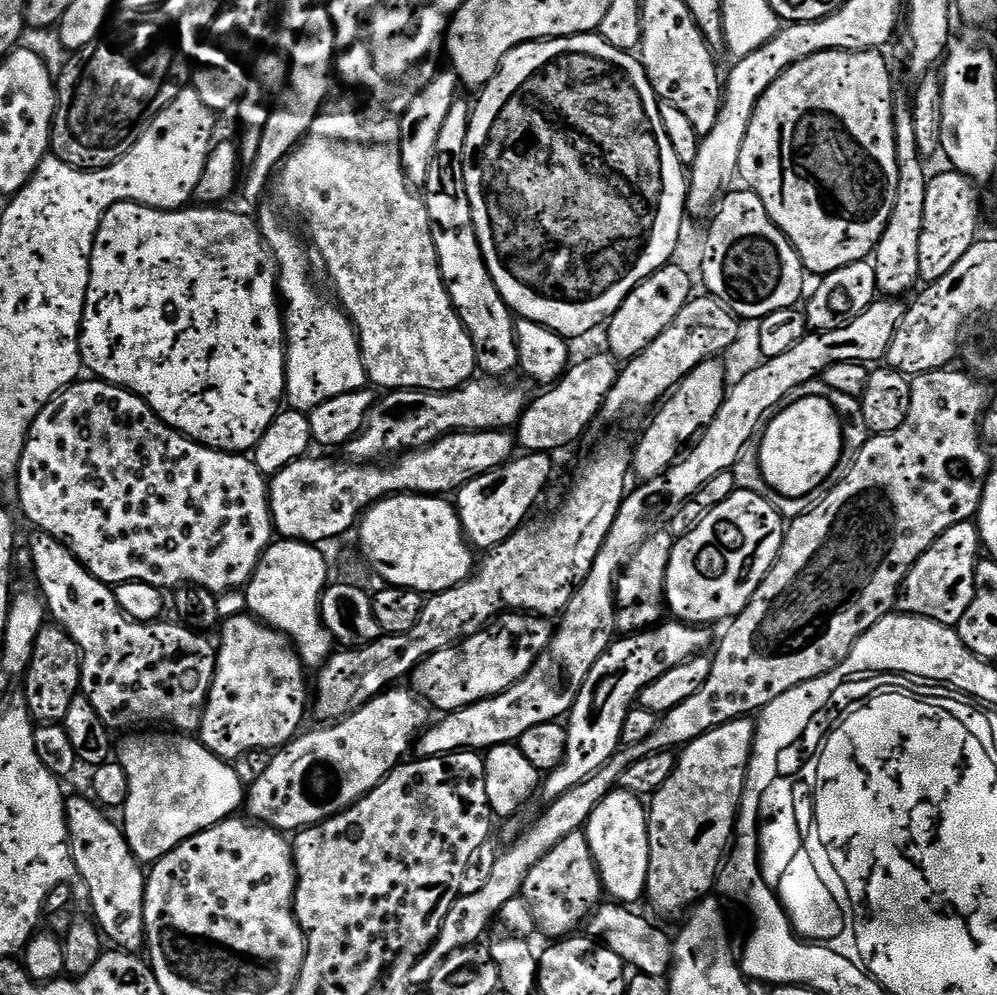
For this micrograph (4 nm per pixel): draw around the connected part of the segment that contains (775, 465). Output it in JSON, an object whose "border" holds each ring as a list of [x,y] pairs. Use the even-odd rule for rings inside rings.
{"border":[[[827,395],[804,396],[801,400],[795,400],[781,407],[767,421],[760,462],[766,482],[778,494],[802,498],[821,487],[838,466],[843,454],[843,426],[841,413]]]}

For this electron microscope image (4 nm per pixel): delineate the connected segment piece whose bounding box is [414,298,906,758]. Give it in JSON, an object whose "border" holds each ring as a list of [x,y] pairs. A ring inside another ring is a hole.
{"border":[[[878,298],[870,307],[862,310],[858,318],[846,326],[838,326],[838,330],[809,331],[802,342],[798,342],[798,346],[790,346],[790,350],[786,350],[786,354],[778,354],[778,358],[764,360],[742,382],[731,385],[714,422],[710,422],[710,426],[700,433],[695,443],[663,477],[643,481],[636,486],[640,488],[633,487],[625,495],[618,510],[618,518],[614,518],[614,526],[610,526],[610,534],[606,534],[606,542],[602,550],[598,550],[598,558],[594,558],[594,566],[590,566],[586,582],[582,582],[574,598],[570,598],[559,617],[560,625],[555,625],[552,640],[536,659],[532,669],[502,694],[447,713],[437,724],[435,721],[415,741],[415,755],[420,758],[444,756],[448,752],[487,750],[499,744],[516,744],[522,734],[526,734],[526,730],[533,726],[542,726],[542,722],[563,721],[572,711],[582,690],[582,682],[586,682],[586,674],[594,670],[594,662],[598,662],[612,641],[617,639],[616,582],[637,549],[644,545],[646,538],[661,531],[672,521],[690,494],[706,486],[710,478],[732,471],[754,430],[759,424],[765,423],[769,413],[779,409],[793,395],[791,392],[795,388],[810,383],[815,376],[816,379],[823,377],[824,371],[838,362],[872,366],[883,361],[906,311],[905,305],[900,303],[896,298]]]}

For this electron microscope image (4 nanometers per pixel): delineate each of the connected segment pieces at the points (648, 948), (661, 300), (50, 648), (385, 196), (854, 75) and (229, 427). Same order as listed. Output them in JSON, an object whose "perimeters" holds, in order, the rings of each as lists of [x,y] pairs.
{"perimeters":[[[[604,902],[588,917],[586,932],[591,939],[605,944],[618,958],[622,958],[629,969],[645,972],[651,976],[667,977],[673,966],[672,949],[674,940],[667,936],[656,924],[651,924],[644,916],[632,912],[631,907],[619,902]]],[[[669,262],[654,274],[650,274],[650,278],[641,282],[625,298],[622,306],[618,306],[616,313],[608,317],[607,351],[620,362],[627,362],[642,354],[642,350],[646,350],[646,346],[650,346],[650,342],[654,342],[654,338],[658,338],[658,334],[662,334],[662,330],[666,330],[666,326],[674,322],[674,318],[678,318],[678,310],[688,304],[693,295],[691,292],[692,276],[686,269],[679,268],[676,262]]],[[[55,622],[45,623],[34,642],[34,654],[28,670],[22,677],[24,697],[22,703],[28,709],[33,721],[40,724],[58,724],[66,718],[70,702],[81,695],[80,691],[80,651],[70,638],[70,634]]],[[[340,108],[340,109],[338,109],[338,110],[337,110],[337,112],[329,112],[329,110],[324,110],[324,111],[322,111],[322,112],[320,112],[320,114],[319,114],[319,115],[318,115],[318,116],[316,116],[316,117],[315,117],[315,118],[314,118],[314,122],[313,122],[313,125],[312,125],[312,126],[310,126],[310,128],[309,128],[309,130],[308,130],[308,132],[307,132],[307,134],[305,134],[305,136],[304,136],[304,138],[303,138],[303,140],[301,140],[301,142],[300,142],[300,143],[299,143],[299,144],[298,144],[298,145],[296,145],[296,147],[295,147],[295,148],[293,148],[293,149],[292,149],[292,152],[291,152],[291,153],[289,153],[289,155],[288,155],[288,156],[287,156],[287,159],[286,159],[286,160],[284,160],[284,162],[283,162],[283,164],[282,164],[282,167],[281,167],[281,168],[280,168],[280,169],[279,169],[279,172],[278,172],[278,184],[279,184],[279,180],[280,180],[280,200],[281,200],[281,202],[282,202],[282,203],[284,203],[284,204],[285,204],[285,206],[286,206],[286,207],[288,207],[288,208],[289,208],[289,210],[290,210],[290,211],[292,211],[292,212],[293,212],[293,214],[294,214],[294,215],[296,215],[296,216],[297,216],[297,218],[298,218],[298,219],[300,219],[300,220],[301,220],[301,222],[302,222],[302,223],[304,223],[304,228],[305,228],[305,230],[306,230],[306,231],[308,231],[308,236],[309,236],[309,237],[308,237],[308,236],[307,236],[307,239],[308,239],[308,240],[309,240],[309,241],[310,241],[310,244],[311,244],[311,240],[310,240],[310,239],[312,239],[312,244],[313,244],[313,246],[314,246],[314,247],[316,247],[316,252],[317,252],[317,254],[318,254],[318,255],[320,255],[320,260],[321,260],[321,262],[322,262],[322,263],[324,263],[324,268],[325,268],[325,270],[326,270],[326,271],[328,271],[328,280],[329,280],[329,282],[330,282],[330,283],[332,283],[332,288],[333,288],[333,290],[334,290],[334,291],[336,291],[336,296],[337,296],[337,297],[336,297],[336,296],[335,296],[335,299],[336,299],[336,300],[337,300],[337,301],[338,301],[338,304],[339,304],[339,307],[341,307],[341,308],[343,308],[343,310],[344,310],[344,313],[346,313],[346,315],[347,315],[347,316],[348,316],[348,319],[349,319],[349,320],[351,320],[351,322],[352,322],[352,327],[353,327],[353,328],[355,328],[355,330],[356,330],[356,336],[357,336],[357,338],[358,338],[358,339],[360,339],[360,353],[361,353],[361,354],[362,354],[362,358],[363,358],[363,359],[364,359],[364,369],[365,369],[365,370],[366,370],[366,374],[367,374],[367,375],[368,375],[368,379],[369,379],[369,381],[371,381],[371,383],[372,383],[372,384],[373,384],[373,385],[374,385],[374,384],[375,384],[375,383],[376,383],[376,384],[377,384],[377,386],[378,386],[378,387],[380,387],[380,388],[384,388],[384,389],[380,389],[380,390],[415,390],[415,391],[418,391],[418,392],[453,392],[453,390],[455,390],[455,389],[456,389],[456,388],[461,388],[461,386],[463,386],[463,384],[466,384],[466,383],[468,383],[468,381],[469,381],[469,380],[471,380],[471,379],[473,379],[473,377],[475,377],[475,376],[476,376],[476,375],[477,375],[477,372],[478,372],[478,369],[477,369],[477,366],[476,366],[476,351],[475,351],[475,350],[474,350],[474,342],[470,342],[470,334],[469,334],[469,333],[468,333],[468,332],[467,332],[467,331],[466,331],[466,329],[464,329],[464,327],[463,327],[463,326],[462,326],[462,322],[461,322],[461,321],[460,321],[460,319],[459,319],[459,318],[458,318],[458,314],[457,314],[457,313],[456,313],[456,308],[455,308],[455,306],[453,306],[453,305],[452,305],[452,299],[451,299],[451,298],[450,298],[450,294],[449,294],[449,293],[448,293],[448,291],[447,291],[447,290],[446,290],[446,286],[445,286],[445,285],[444,285],[444,283],[443,283],[443,282],[442,282],[442,274],[441,274],[441,273],[440,273],[440,267],[439,267],[439,266],[438,266],[438,254],[437,254],[437,253],[436,253],[436,251],[435,251],[435,250],[434,250],[434,238],[433,238],[433,237],[432,237],[432,223],[431,223],[431,222],[430,222],[430,218],[429,218],[429,217],[428,217],[428,207],[427,207],[427,206],[425,206],[425,204],[424,204],[424,198],[423,198],[423,195],[421,195],[421,193],[420,193],[420,192],[419,192],[419,191],[417,191],[417,189],[416,189],[416,188],[415,188],[415,187],[413,187],[413,185],[411,185],[411,184],[409,184],[409,183],[408,183],[408,179],[407,179],[407,178],[406,178],[406,174],[405,174],[405,173],[404,173],[404,167],[403,167],[403,166],[402,166],[402,154],[401,154],[401,153],[400,153],[400,121],[399,121],[399,119],[396,119],[396,118],[392,118],[392,119],[393,119],[393,120],[371,120],[371,118],[370,118],[370,117],[368,117],[368,116],[363,116],[363,114],[362,114],[362,113],[360,113],[360,112],[347,112],[347,110],[346,110],[346,109],[344,109],[344,108]]],[[[879,51],[870,52],[819,52],[810,58],[806,58],[802,62],[798,62],[794,66],[790,66],[778,79],[774,82],[774,86],[770,86],[770,90],[766,90],[766,94],[762,94],[762,98],[758,102],[758,106],[754,110],[754,118],[750,118],[750,130],[746,130],[746,142],[742,142],[742,154],[740,155],[740,166],[738,169],[739,179],[745,180],[747,187],[754,194],[758,194],[758,198],[762,198],[762,206],[766,206],[766,214],[770,214],[772,221],[776,223],[782,230],[782,234],[794,246],[794,250],[799,254],[801,262],[804,263],[805,273],[816,275],[816,278],[823,278],[831,274],[834,270],[842,270],[842,266],[850,266],[859,260],[869,259],[882,238],[883,231],[886,230],[887,223],[890,222],[891,211],[894,210],[895,195],[898,194],[898,162],[896,161],[896,112],[894,104],[892,108],[892,72],[888,69],[888,64],[883,60]]],[[[122,202],[110,206],[110,210],[106,210],[106,214],[102,218],[102,222],[96,231],[94,238],[94,246],[92,247],[92,257],[90,258],[90,282],[88,283],[88,293],[86,294],[86,306],[84,307],[84,321],[80,327],[80,359],[83,367],[88,368],[93,377],[97,380],[105,380],[108,384],[116,384],[119,388],[125,388],[128,392],[133,392],[135,396],[141,396],[148,403],[150,410],[154,410],[154,414],[163,424],[169,424],[171,428],[182,433],[184,436],[197,440],[200,444],[204,444],[207,448],[217,448],[220,452],[239,452],[248,454],[256,447],[256,443],[262,438],[262,434],[266,434],[266,426],[270,426],[270,422],[274,422],[274,418],[282,410],[282,401],[285,399],[284,394],[284,375],[286,374],[286,362],[284,354],[286,351],[286,329],[284,326],[284,313],[282,311],[282,301],[278,291],[278,269],[275,260],[272,259],[272,251],[268,249],[268,244],[264,240],[264,235],[260,232],[259,223],[255,219],[252,220],[247,211],[231,212],[228,206],[191,206],[192,208],[180,208],[177,212],[172,212],[168,208],[151,208],[149,204],[131,204],[130,202]]]]}

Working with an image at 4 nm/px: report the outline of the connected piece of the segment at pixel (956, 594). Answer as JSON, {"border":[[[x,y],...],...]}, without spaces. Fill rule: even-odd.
{"border":[[[967,520],[958,526],[950,526],[950,530],[946,530],[946,534],[936,539],[930,550],[914,562],[910,574],[906,574],[904,587],[900,589],[899,611],[910,616],[925,616],[939,624],[959,624],[962,614],[970,610],[970,602],[974,602],[976,567],[981,559],[980,530],[975,523]]]}

